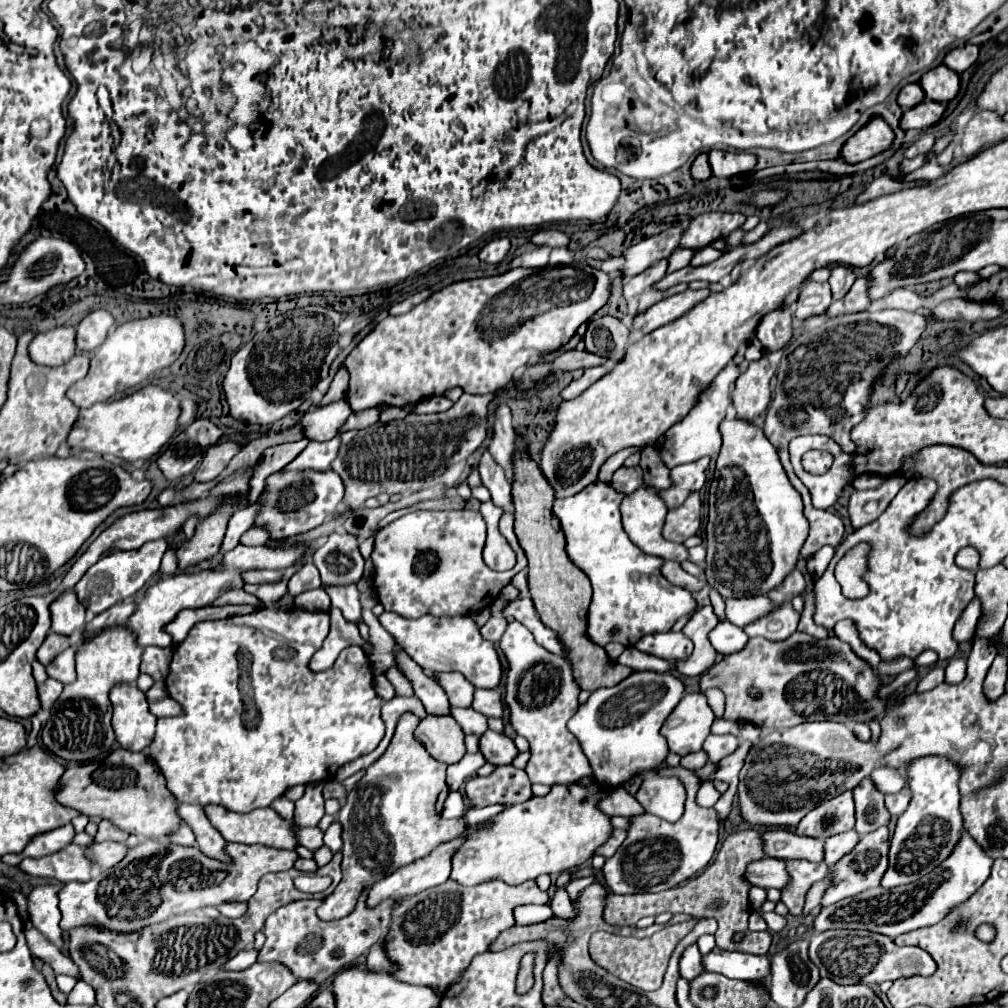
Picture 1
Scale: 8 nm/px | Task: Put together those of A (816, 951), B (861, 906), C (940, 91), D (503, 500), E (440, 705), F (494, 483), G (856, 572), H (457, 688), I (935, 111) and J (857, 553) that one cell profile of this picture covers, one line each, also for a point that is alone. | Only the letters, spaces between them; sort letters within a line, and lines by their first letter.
A
B
C
D F
E
G J
H
I

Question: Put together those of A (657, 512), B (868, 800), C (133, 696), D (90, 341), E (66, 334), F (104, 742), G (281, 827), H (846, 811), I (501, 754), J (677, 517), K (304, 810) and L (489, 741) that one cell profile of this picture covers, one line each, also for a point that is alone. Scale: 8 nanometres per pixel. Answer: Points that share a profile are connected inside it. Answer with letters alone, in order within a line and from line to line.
A
B
C
D
E
F
G
H
I L
J
K

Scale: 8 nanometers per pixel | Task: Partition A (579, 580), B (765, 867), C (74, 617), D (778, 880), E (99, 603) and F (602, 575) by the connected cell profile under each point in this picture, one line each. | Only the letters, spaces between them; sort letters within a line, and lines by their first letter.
A
B D
C
E
F

